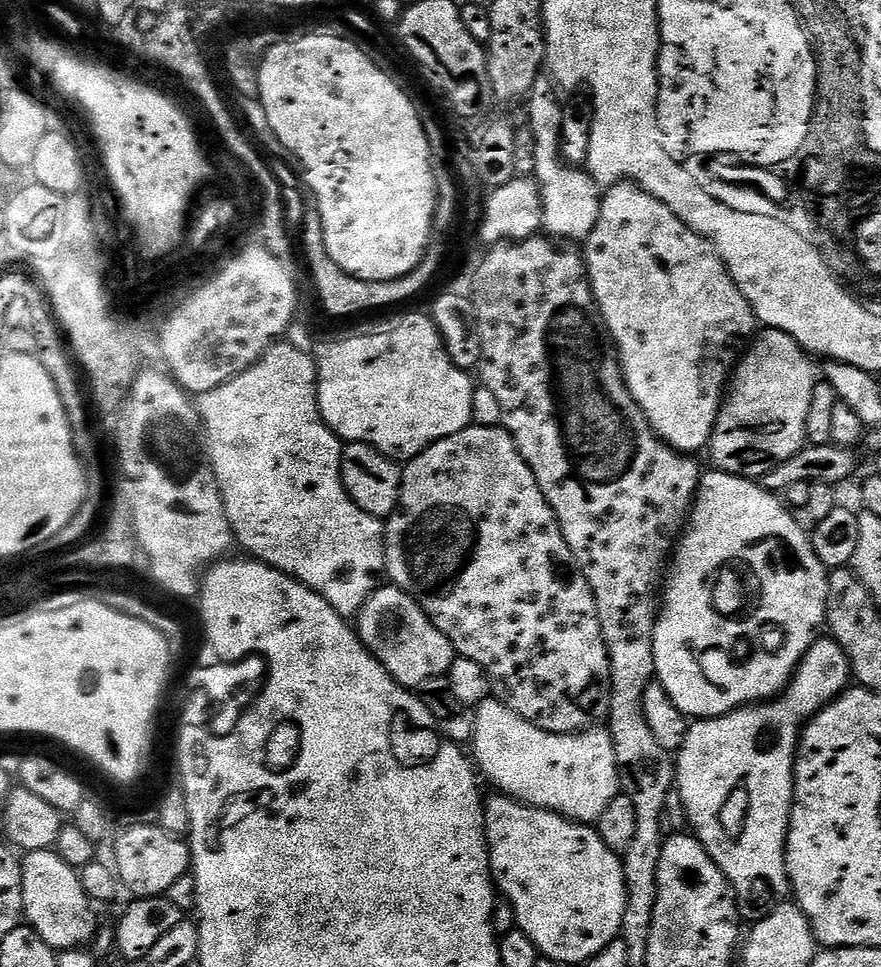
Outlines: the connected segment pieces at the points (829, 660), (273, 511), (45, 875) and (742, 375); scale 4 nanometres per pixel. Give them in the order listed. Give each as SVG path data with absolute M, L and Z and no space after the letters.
M817 638L796 667L788 687L779 696L767 702L750 704L747 708L735 708L727 716L711 716L708 720L697 719L689 723L684 744L674 760L674 788L678 796L680 792L684 812L692 823L691 831L731 884L745 921L766 918L779 904L785 903L789 895L784 848L788 844L788 823L792 817L792 789L800 733L804 725L832 703L849 684L850 669L844 651L831 638Z
M277 342L268 348L264 355L256 364L250 365L242 374L238 374L234 379L227 380L222 386L218 386L209 392L199 393L198 411L201 420L204 421L204 438L206 441L206 451L208 462L212 466L212 472L216 475L216 481L220 487L220 497L226 510L226 518L232 527L232 535L235 543L245 548L249 557L255 558L262 564L268 564L272 568L277 568L279 572L284 572L288 576L293 576L295 580L301 580L307 588L314 590L334 610L339 616L345 618L355 617L362 610L362 606L371 598L377 590L378 581L376 576L383 577L384 570L384 529L381 517L366 514L359 506L348 497L348 492L342 482L340 473L340 463L344 449L342 441L327 422L322 418L320 407L316 401L316 362L311 355L296 350L294 346L287 342Z
M54 850L27 853L21 861L23 870L23 908L25 921L53 951L87 947L96 935L100 922L96 920L93 901L81 884L77 869L66 866Z
M764 328L757 333L733 371L709 440L708 455L710 454L717 471L760 480L805 447L807 411L810 410L813 386L816 383L811 362L813 363L804 348L785 331Z

